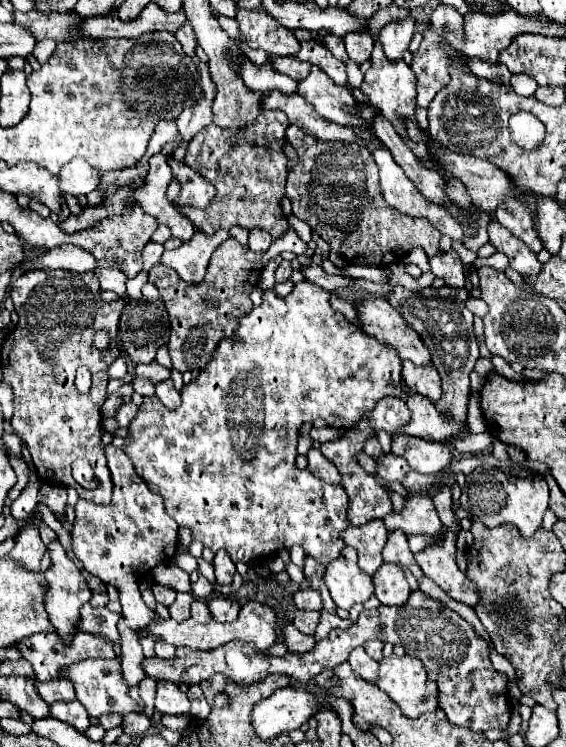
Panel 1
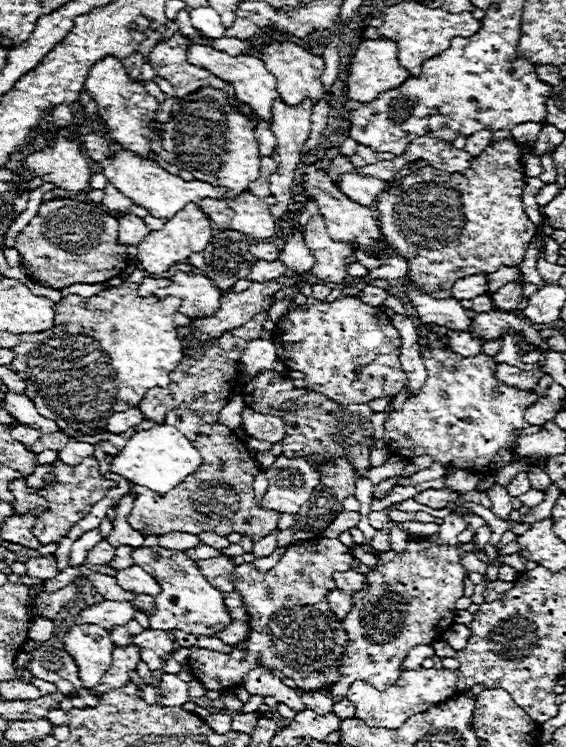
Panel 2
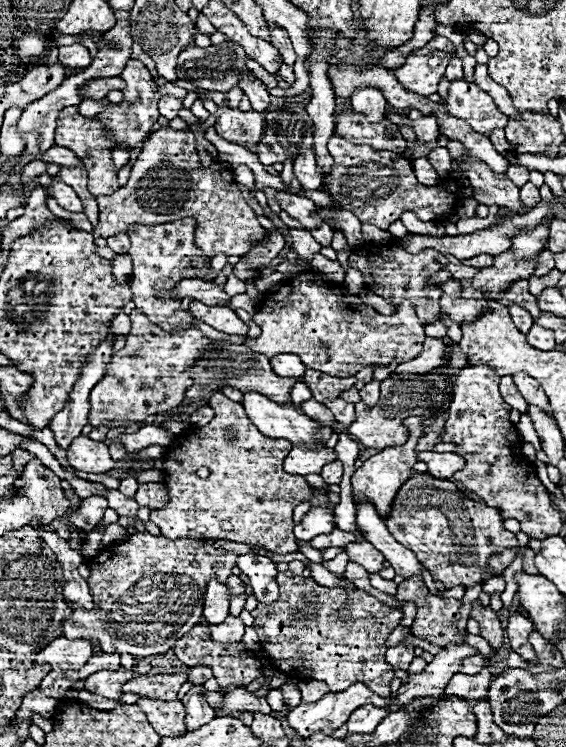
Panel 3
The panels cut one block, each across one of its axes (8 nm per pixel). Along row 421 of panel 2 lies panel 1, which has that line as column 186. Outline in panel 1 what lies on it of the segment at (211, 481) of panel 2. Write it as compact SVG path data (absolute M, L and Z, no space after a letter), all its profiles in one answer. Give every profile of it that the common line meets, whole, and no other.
M178 180L182 184L182 190L176 198L180 204L194 204L194 206L208 206L216 194L214 186L208 180Z

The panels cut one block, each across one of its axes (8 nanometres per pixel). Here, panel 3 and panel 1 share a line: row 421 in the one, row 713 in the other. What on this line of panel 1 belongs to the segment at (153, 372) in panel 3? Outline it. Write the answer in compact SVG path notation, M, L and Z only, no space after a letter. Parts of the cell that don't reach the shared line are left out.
M90 658L90 660L82 660L78 664L68 666L60 676L70 678L74 682L74 690L76 690L76 698L84 704L84 708L88 710L90 716L100 718L104 714L144 714L144 706L138 704L136 700L130 698L130 686L122 680L122 664L118 658L114 660L98 660L98 658Z

